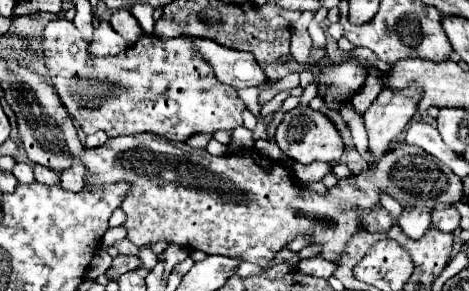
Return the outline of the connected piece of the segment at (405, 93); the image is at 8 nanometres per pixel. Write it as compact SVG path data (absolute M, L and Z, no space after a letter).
M415 82L405 88L385 86L381 90L381 94L363 114L363 120L367 122L369 148L373 156L381 158L387 152L389 144L399 138L399 134L415 116L421 98L423 88Z

